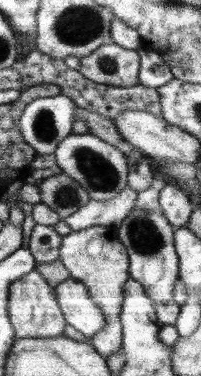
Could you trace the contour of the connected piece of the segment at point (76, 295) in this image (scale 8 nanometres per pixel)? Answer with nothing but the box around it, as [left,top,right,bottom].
[56,277,106,339]

